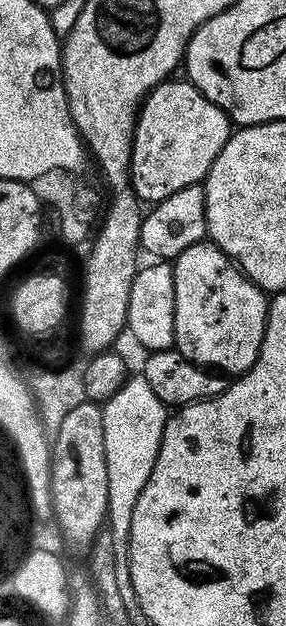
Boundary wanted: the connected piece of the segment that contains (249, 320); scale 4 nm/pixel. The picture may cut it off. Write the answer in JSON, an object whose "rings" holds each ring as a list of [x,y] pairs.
{"rings":[[[209,239],[188,247],[172,264],[176,287],[173,348],[207,370],[246,373],[256,363],[266,330],[267,294]]]}

